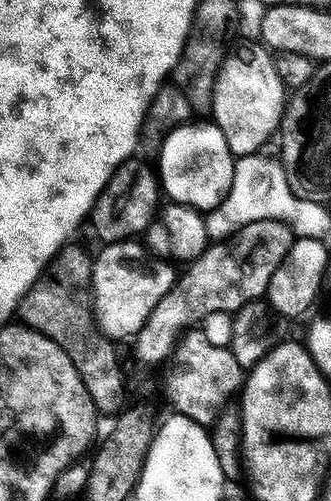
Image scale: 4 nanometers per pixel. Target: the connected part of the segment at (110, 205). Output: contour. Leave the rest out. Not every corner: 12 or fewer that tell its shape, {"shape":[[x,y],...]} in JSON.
{"shape":[[125,161],[90,211],[99,242],[145,234],[160,209],[160,182]]}

